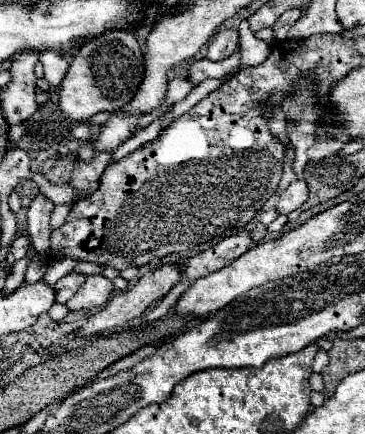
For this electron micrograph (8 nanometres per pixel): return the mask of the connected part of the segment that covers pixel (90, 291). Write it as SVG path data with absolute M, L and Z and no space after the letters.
M89 275L85 277L85 283L79 287L75 297L67 301L67 307L71 311L79 309L99 309L109 299L113 291L113 283L105 279L103 275Z

